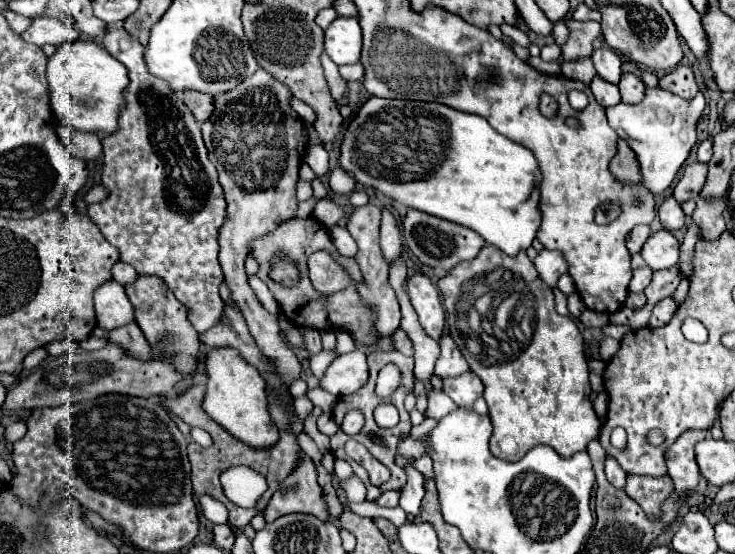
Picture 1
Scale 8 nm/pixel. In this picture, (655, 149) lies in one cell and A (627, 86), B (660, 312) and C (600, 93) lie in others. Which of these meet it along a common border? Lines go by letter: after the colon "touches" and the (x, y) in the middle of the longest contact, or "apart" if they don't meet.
A: touches (637, 102)
B: apart
C: touches (612, 105)

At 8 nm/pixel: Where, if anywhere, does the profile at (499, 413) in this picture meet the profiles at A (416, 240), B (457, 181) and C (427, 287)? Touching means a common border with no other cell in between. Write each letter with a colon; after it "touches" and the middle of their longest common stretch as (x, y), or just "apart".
A: touches (467, 261)
B: touches (503, 251)
C: touches (442, 304)

